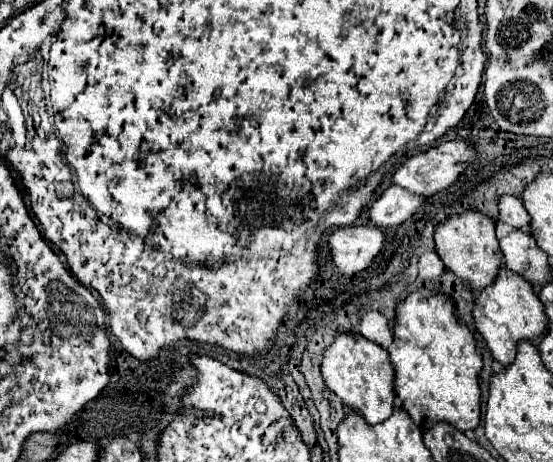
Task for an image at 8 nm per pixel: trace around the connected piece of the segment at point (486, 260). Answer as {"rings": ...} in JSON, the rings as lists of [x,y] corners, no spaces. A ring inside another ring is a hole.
{"rings":[[[464,210],[460,214],[448,216],[436,226],[434,242],[438,256],[442,258],[446,268],[452,270],[458,278],[468,280],[472,290],[482,290],[484,286],[488,286],[502,266],[502,250],[496,238],[494,222],[480,210]]]}

